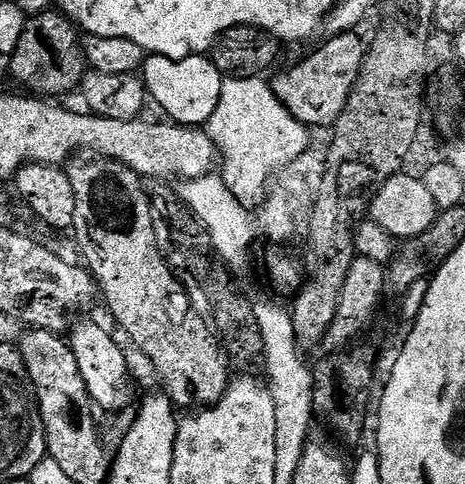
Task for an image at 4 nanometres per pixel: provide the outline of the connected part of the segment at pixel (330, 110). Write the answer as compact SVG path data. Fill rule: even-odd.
M355 31L335 37L327 36L326 42L319 49L312 50L303 61L298 61L287 69L279 68L273 74L272 88L276 99L280 99L284 107L288 107L290 114L301 125L314 131L329 130L346 110L346 104L352 95L354 84L358 82L368 52L367 42L362 42L360 34L361 32Z

